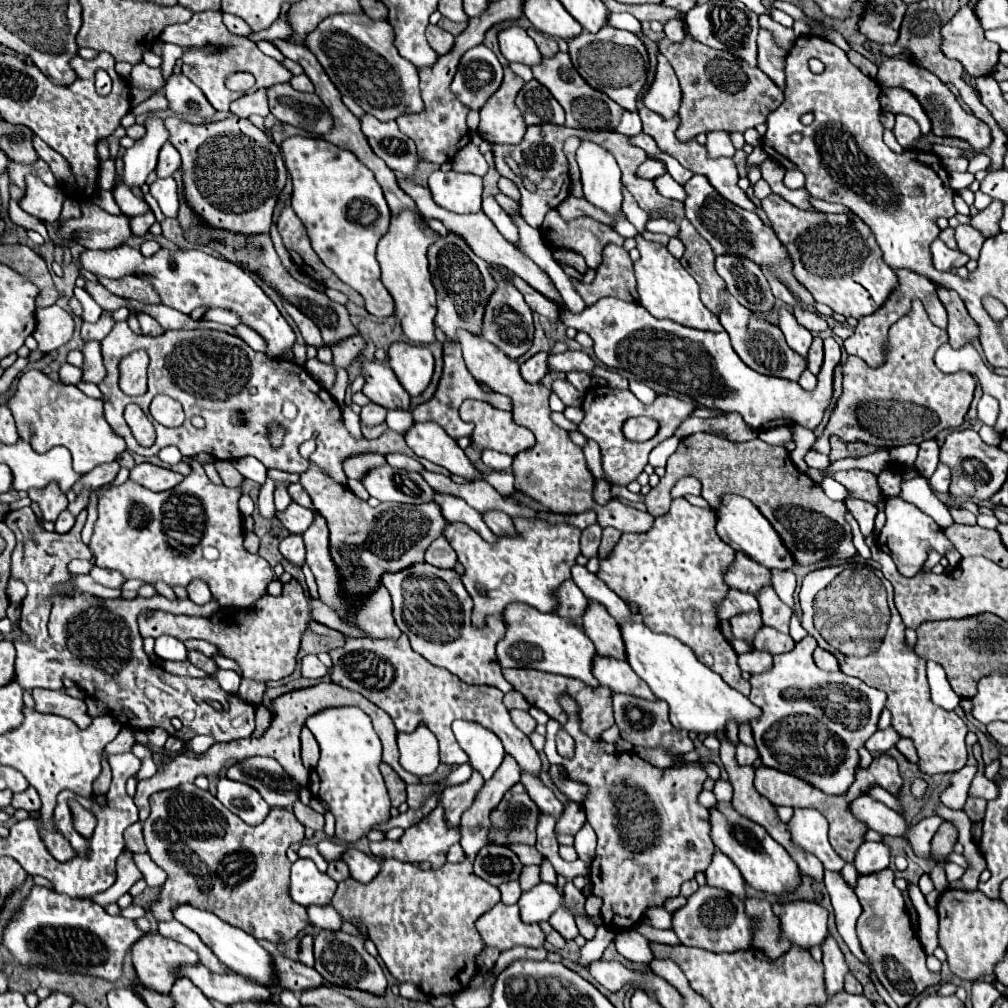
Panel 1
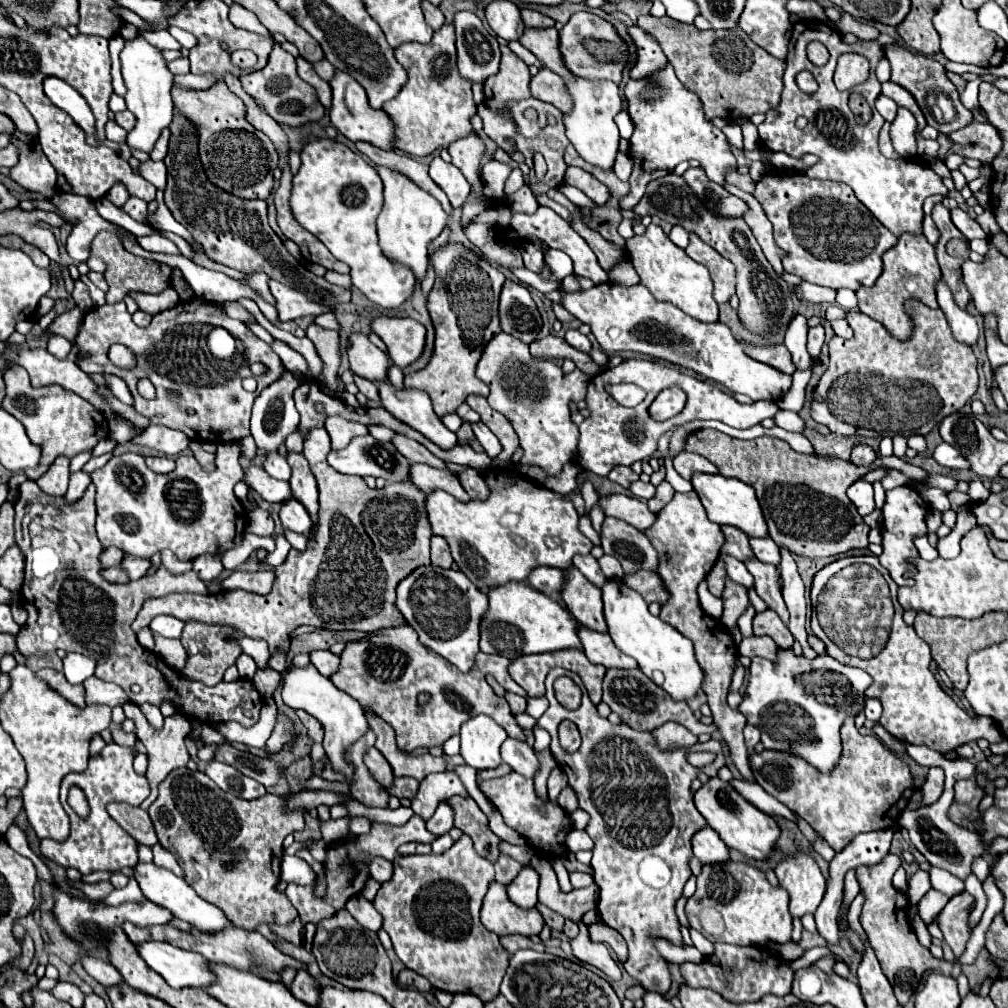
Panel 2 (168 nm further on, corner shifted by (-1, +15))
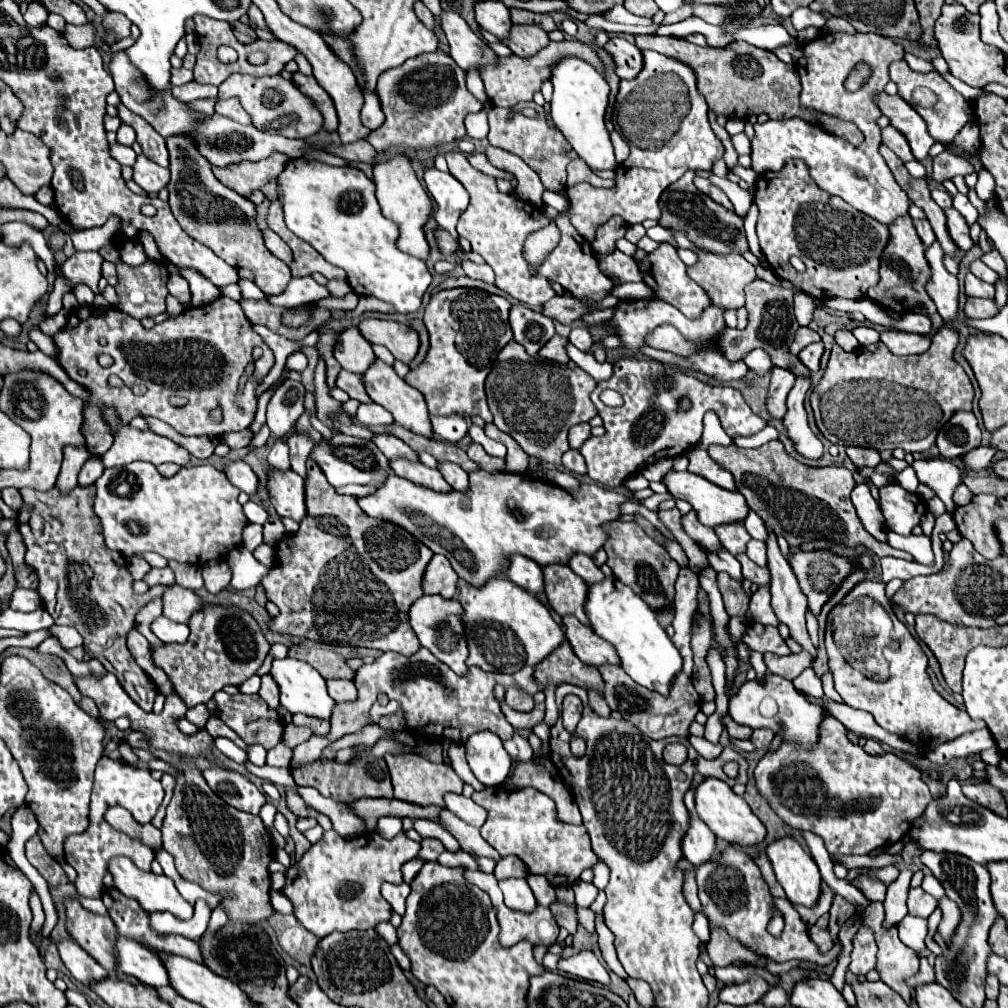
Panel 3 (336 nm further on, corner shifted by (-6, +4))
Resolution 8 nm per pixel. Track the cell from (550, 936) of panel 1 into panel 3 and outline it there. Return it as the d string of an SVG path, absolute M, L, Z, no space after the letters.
M554 901L554 903L550 905L550 909L552 909L552 913L556 915L560 927L566 927L566 929L574 935L574 933L576 933L576 927L578 927L576 911L574 911L572 907L568 907L566 903L562 903L562 901Z

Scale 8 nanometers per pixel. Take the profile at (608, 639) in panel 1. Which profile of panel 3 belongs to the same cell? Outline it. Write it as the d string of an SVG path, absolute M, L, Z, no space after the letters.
M546 565L542 567L542 573L544 593L550 607L558 615L574 615L580 623L588 625L584 615L584 595L588 593L588 585L568 565Z

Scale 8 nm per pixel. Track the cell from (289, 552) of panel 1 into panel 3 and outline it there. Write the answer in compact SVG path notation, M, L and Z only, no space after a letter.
M268 469L268 495L280 517L302 521L306 515L304 507L304 479L292 469L278 471Z

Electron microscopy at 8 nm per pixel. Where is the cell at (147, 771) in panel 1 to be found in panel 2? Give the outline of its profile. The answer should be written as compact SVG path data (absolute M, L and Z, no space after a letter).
M143 704L143 706L139 706L141 708L141 712L145 714L145 718L147 718L147 722L151 724L151 728L155 728L155 730L161 730L163 728L163 714L159 712L159 708L155 708L155 706L151 706L151 704Z

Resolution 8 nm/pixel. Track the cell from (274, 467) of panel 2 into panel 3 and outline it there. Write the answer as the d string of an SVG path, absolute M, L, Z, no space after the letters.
M276 439L270 455L268 455L268 463L274 469L290 469L290 457L288 457L288 445L284 439Z

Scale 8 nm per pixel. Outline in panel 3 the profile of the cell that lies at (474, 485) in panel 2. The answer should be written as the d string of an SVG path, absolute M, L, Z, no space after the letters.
M438 461L438 471L442 473L442 477L448 481L448 485L452 489L456 489L456 491L468 491L468 473L460 465Z

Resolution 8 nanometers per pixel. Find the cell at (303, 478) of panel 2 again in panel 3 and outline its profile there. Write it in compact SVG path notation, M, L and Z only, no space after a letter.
M292 431L286 439L286 443L290 445L290 461L292 461L292 469L304 477L306 475L306 459L314 447L314 441L306 435L306 433L298 433Z

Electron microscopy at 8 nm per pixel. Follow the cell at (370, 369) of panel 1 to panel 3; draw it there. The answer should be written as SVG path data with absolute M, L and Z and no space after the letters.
M348 327L340 331L334 343L334 357L346 371L352 371L358 375L364 375L366 367L370 367L376 359L372 345L360 335L356 327Z

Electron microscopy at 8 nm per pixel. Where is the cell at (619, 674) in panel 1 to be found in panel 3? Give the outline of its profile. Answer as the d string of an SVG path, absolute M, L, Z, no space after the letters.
M572 615L562 617L562 623L564 623L564 635L576 657L580 657L580 661L594 667L604 663L612 665L620 663L616 659L616 651L612 651L612 647L608 647L608 643L604 643L604 639L600 639L590 627L582 625L578 619L572 619Z

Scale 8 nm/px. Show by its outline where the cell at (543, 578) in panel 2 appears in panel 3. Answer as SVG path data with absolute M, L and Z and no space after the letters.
M510 555L508 557L508 567L504 571L504 577L530 593L544 591L544 587L542 587L544 575L542 575L540 565L536 565L532 559L528 559L524 555Z

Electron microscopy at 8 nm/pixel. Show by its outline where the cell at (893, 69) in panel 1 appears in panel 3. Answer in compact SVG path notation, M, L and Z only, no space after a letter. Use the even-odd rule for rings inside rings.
M894 61L890 65L890 79L898 85L898 93L902 95L902 99L912 103L912 107L926 121L928 131L936 141L940 141L940 143L954 141L954 137L964 127L964 123L970 121L970 117L968 117L970 103L958 91L954 91L938 73L924 73L924 75L914 73L906 61ZM918 105L922 107L918 107ZM924 107L930 109L924 109Z

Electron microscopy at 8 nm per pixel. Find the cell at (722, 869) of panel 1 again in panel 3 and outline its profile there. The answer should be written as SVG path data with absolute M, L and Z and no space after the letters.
M690 809L690 827L682 837L682 855L688 859L694 867L700 863L706 863L716 849L716 837L712 835L710 827L696 815L694 809Z

